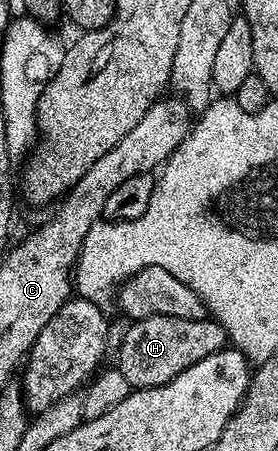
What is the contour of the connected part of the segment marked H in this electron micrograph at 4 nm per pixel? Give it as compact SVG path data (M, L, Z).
M148 316L131 321L129 325L118 346L116 369L124 372L128 384L135 390L168 384L180 376L180 372L204 360L204 356L212 356L228 342L225 327L209 317L180 320L176 316Z

